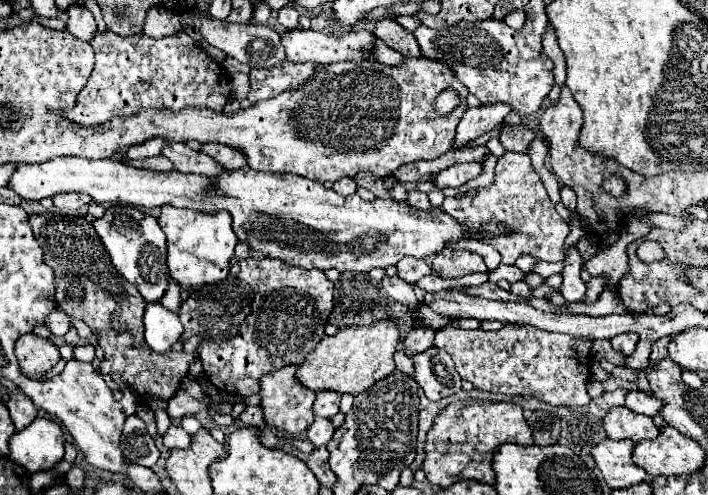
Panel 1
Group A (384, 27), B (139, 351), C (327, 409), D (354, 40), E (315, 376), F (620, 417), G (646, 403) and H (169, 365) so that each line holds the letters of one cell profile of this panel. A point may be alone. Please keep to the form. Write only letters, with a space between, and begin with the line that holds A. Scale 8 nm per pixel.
A
B H
C
D
E
F
G

